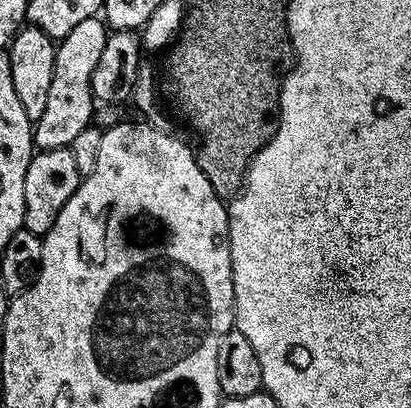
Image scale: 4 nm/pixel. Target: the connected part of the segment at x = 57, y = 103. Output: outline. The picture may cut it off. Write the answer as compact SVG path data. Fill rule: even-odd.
M96 17L81 21L81 25L76 25L69 32L69 37L58 40L53 81L49 85L45 113L41 113L41 117L33 123L33 143L39 151L52 151L58 147L70 148L73 137L77 137L81 129L92 126L97 100L91 91L91 78L105 49L108 34L106 22Z

